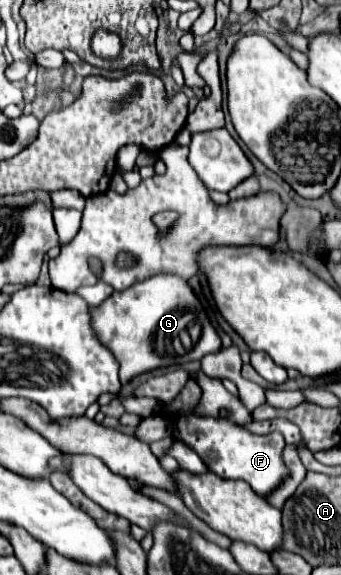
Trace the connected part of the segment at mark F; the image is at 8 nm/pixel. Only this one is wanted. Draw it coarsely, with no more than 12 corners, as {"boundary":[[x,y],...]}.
{"boundary":[[186,414],[172,434],[260,496],[290,476],[278,432]]}

